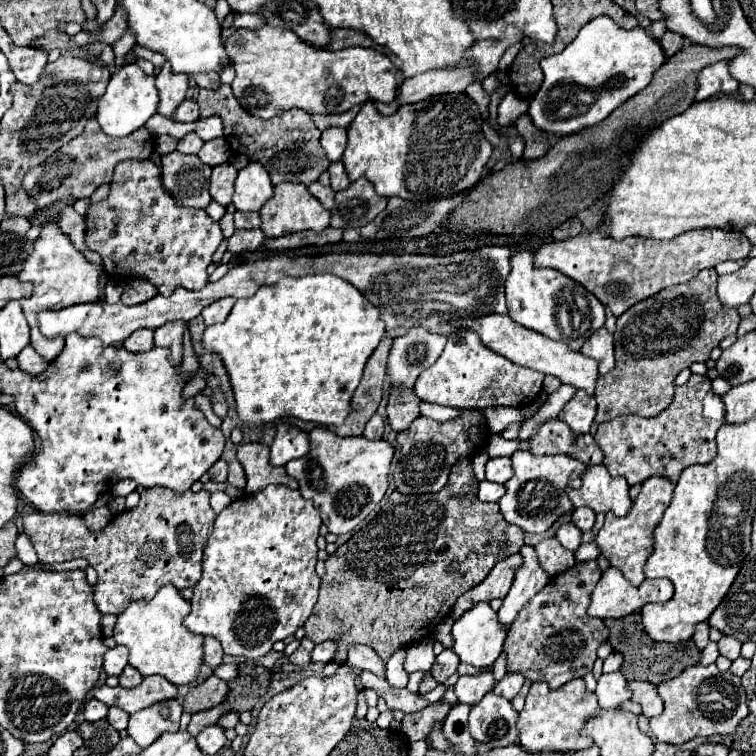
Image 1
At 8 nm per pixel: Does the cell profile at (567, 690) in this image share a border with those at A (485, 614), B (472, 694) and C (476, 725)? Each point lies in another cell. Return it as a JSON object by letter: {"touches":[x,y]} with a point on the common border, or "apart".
{"A":"apart","B":"apart","C":{"touches":[517,727]}}

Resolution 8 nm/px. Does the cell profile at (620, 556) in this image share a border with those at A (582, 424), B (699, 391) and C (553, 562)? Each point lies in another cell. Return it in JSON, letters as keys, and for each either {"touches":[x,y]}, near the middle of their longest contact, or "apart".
{"A":"apart","B":{"touches":[661,477]},"C":"apart"}

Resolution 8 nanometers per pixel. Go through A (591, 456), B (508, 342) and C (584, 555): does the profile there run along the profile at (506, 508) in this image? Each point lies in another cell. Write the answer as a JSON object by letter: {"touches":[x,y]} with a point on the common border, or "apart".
{"A":{"touches":[558,453]},"B":"apart","C":"apart"}

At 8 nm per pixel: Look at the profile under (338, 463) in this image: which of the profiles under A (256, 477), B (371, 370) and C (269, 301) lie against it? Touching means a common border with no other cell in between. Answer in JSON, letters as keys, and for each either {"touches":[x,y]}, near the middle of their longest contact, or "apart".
{"A":{"touches":[292,477]},"B":{"touches":[346,436]},"C":{"touches":[328,428]}}

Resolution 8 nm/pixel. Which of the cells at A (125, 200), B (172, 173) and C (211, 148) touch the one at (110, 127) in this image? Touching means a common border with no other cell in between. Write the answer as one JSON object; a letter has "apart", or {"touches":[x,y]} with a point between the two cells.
{"A":"apart","B":"apart","C":"apart"}

